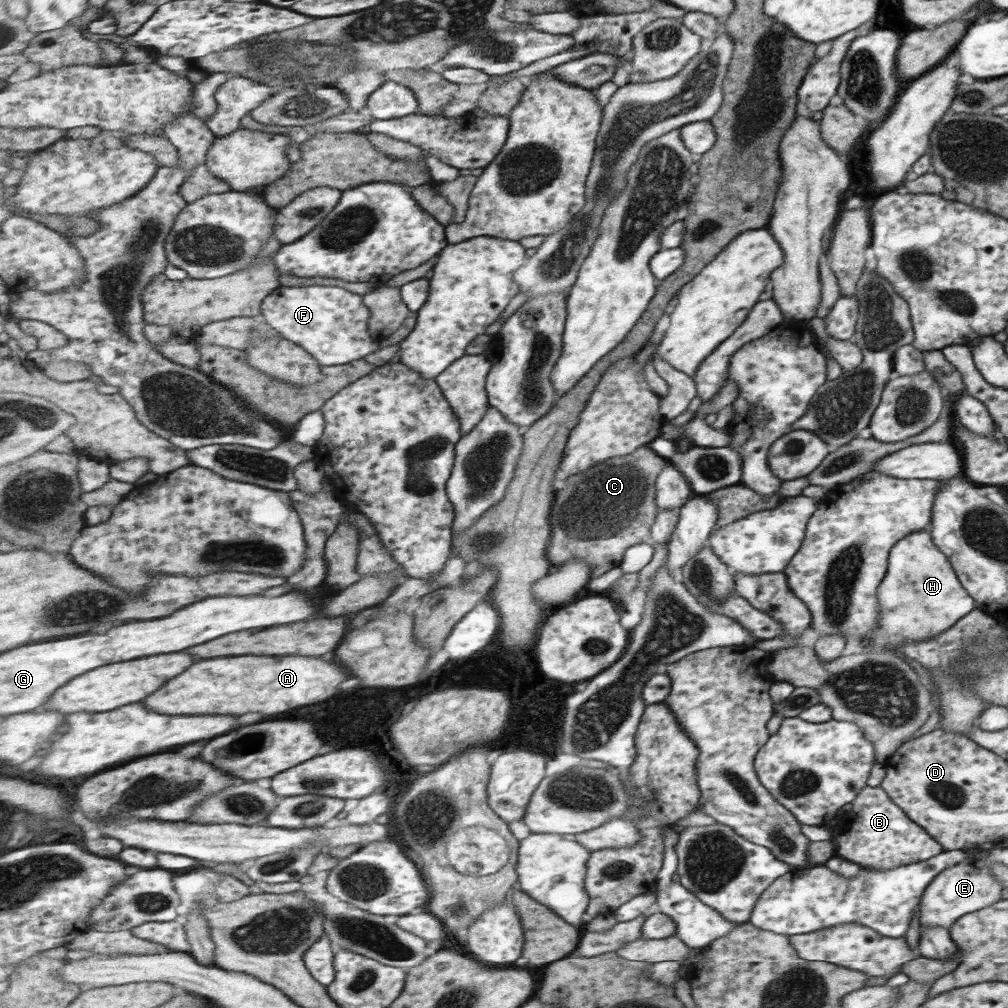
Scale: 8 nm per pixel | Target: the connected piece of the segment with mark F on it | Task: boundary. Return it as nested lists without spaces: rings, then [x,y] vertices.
[[[332,283],[325,286],[285,287],[280,286],[267,296],[262,304],[262,320],[273,327],[283,338],[301,345],[312,353],[322,367],[340,366],[365,358],[380,348],[380,342],[370,333],[370,308],[364,303],[364,296]]]

